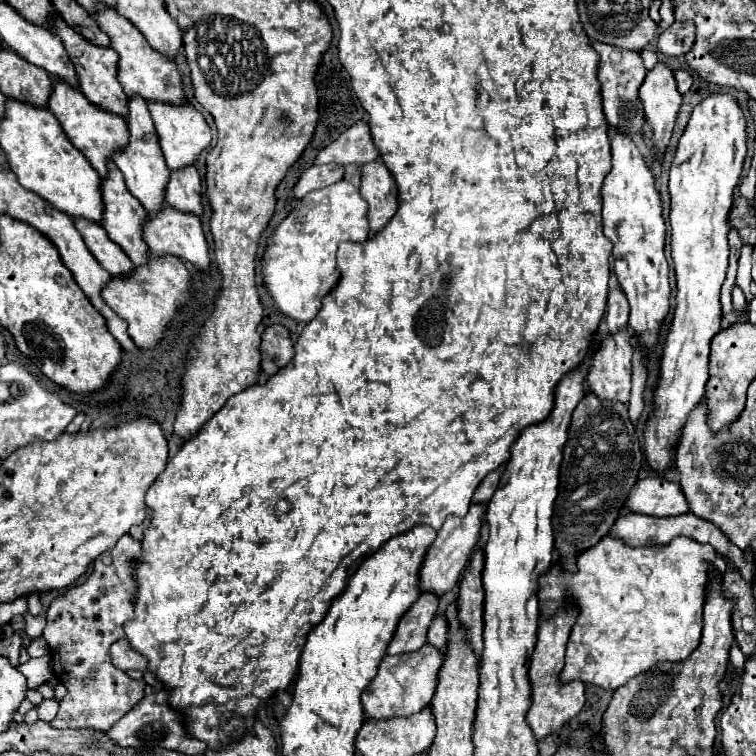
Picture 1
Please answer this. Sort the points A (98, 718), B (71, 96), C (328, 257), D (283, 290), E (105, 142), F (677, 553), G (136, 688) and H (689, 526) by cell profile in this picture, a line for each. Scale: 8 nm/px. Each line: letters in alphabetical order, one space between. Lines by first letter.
A G
B E
C D
F
H

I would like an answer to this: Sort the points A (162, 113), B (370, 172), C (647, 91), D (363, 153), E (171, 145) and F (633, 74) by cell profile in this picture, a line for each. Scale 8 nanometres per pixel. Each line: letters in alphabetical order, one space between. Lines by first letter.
A E
B
C
D
F

